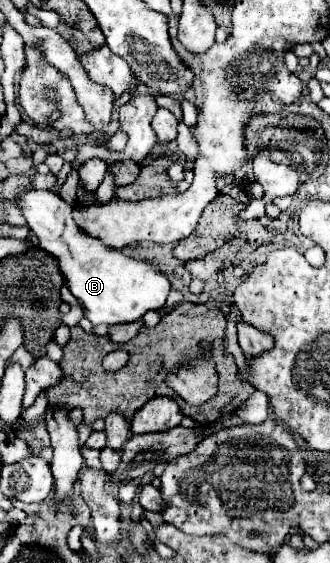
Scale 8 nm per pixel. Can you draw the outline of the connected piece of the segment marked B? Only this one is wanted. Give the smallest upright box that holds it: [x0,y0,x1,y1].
[16,190,168,324]

